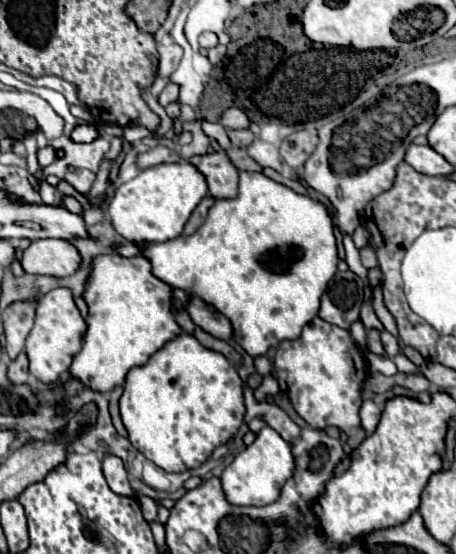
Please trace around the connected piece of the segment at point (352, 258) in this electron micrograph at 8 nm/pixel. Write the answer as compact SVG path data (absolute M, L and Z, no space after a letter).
M346 235L346 237L344 237L344 251L346 251L346 263L348 263L348 267L350 267L350 269L360 277L360 279L364 279L364 281L366 281L368 269L360 263L358 249L356 249L356 245L354 245L354 241L352 241L352 237L350 237L350 235Z

